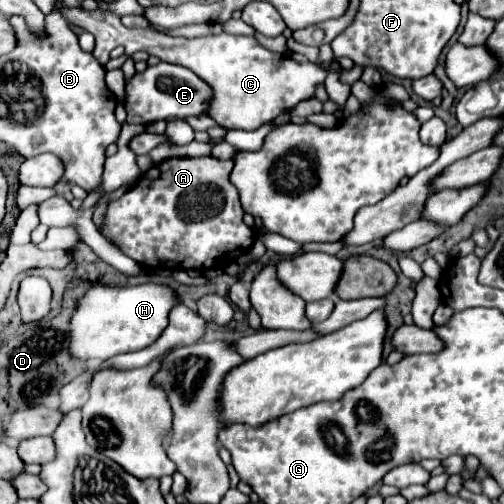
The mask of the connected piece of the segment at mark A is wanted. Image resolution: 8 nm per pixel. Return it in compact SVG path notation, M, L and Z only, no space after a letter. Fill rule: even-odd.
M214 156L170 158L154 164L120 200L110 202L98 230L122 254L146 268L226 268L256 238L256 232L242 220L244 210L238 190L228 180L230 170L232 160L218 160Z

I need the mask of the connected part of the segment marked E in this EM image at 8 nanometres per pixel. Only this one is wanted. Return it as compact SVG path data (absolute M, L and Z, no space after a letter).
M158 62L156 66L148 66L142 74L134 74L126 86L126 94L124 106L128 112L128 124L152 124L156 120L202 116L212 100L212 88L204 84L202 78L184 66L168 62Z

